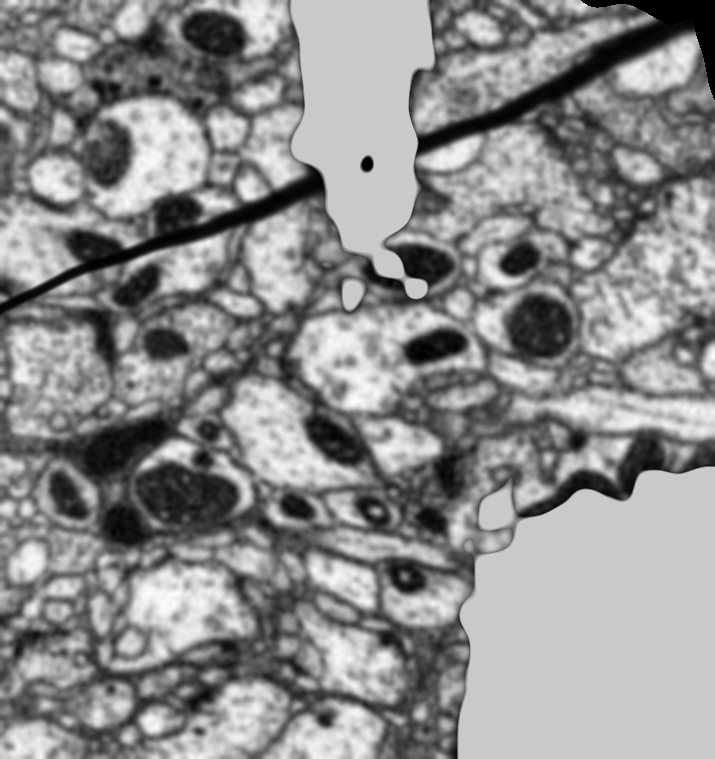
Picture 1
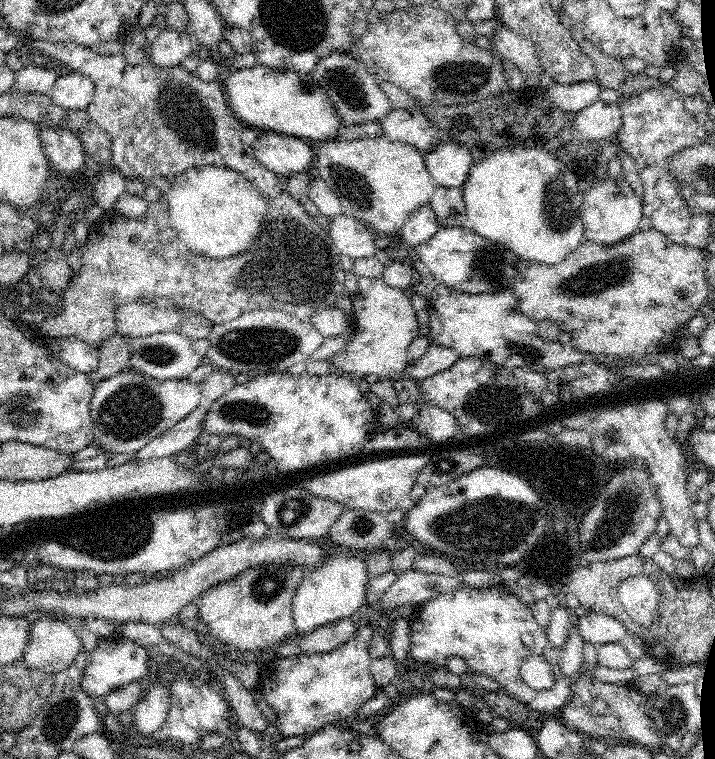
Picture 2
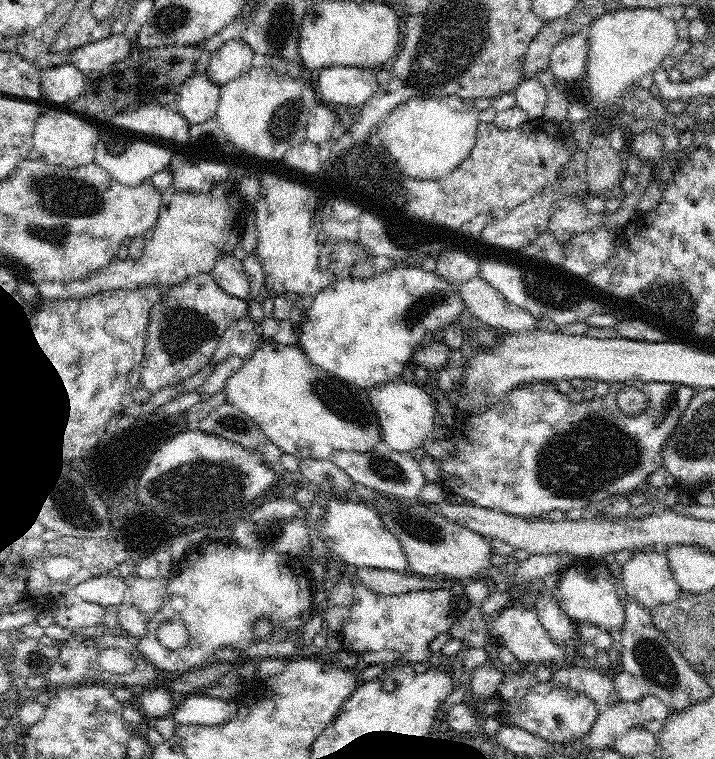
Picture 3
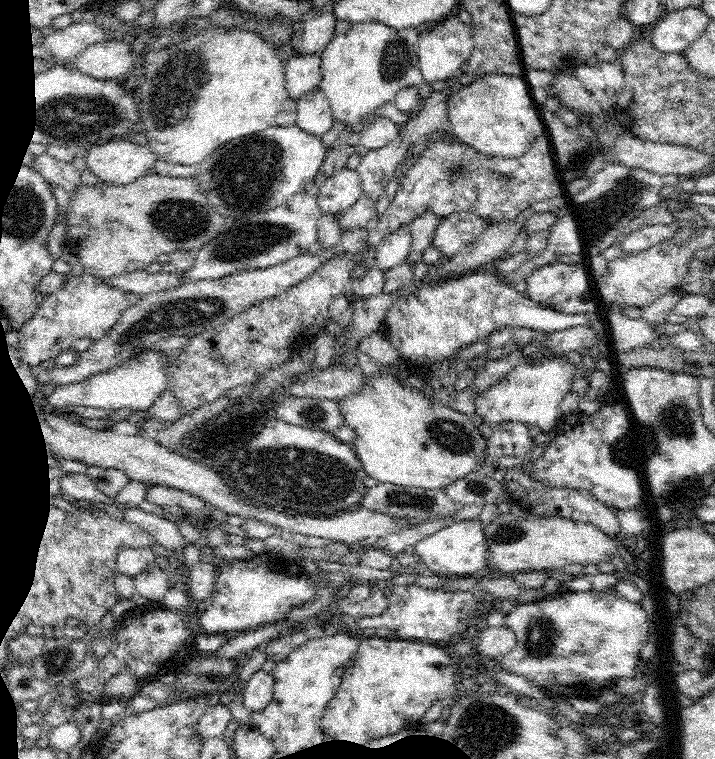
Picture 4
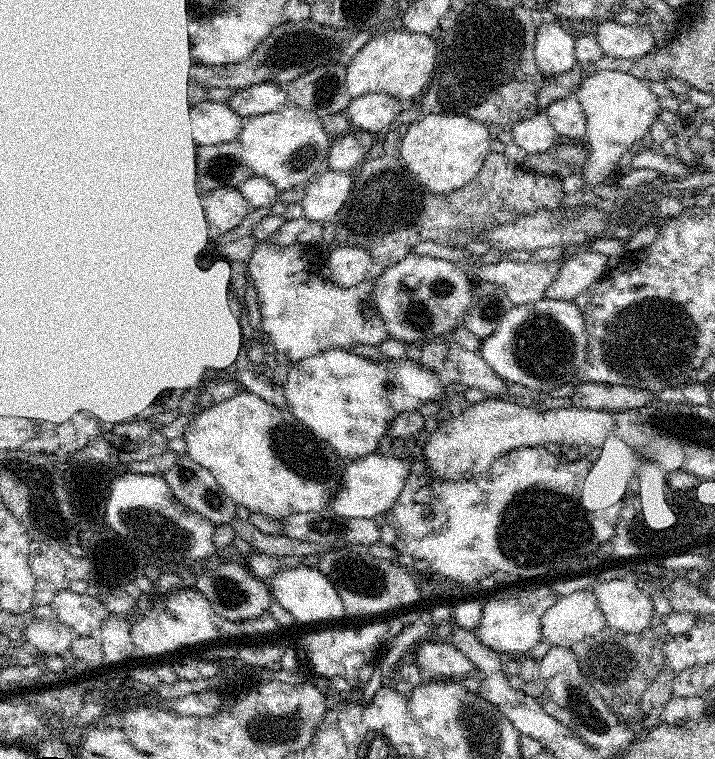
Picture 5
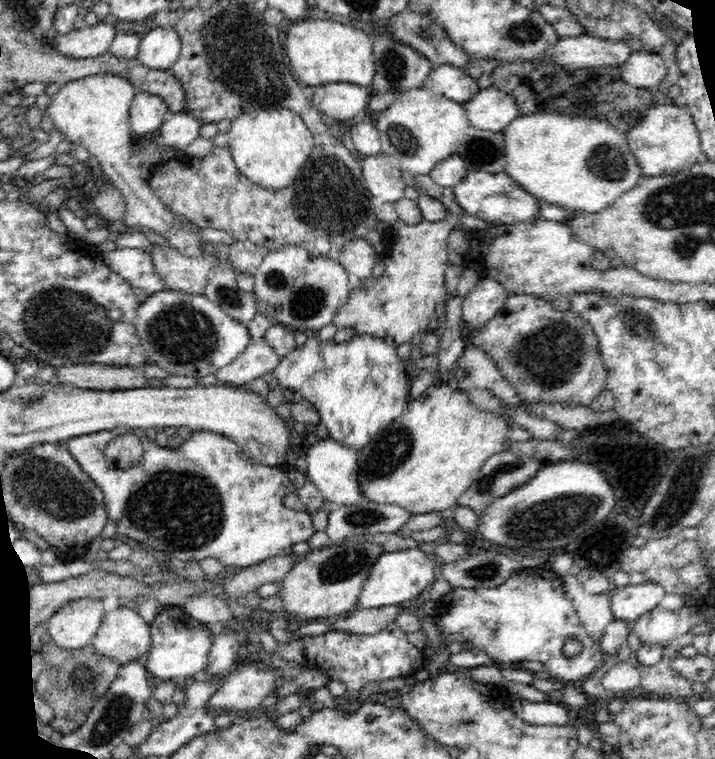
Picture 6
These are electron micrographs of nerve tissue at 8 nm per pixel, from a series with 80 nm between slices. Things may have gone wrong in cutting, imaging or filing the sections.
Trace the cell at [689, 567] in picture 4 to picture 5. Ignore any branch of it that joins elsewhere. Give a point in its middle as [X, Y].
[570, 619]

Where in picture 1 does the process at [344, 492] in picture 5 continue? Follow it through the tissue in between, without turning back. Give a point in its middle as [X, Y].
[392, 442]

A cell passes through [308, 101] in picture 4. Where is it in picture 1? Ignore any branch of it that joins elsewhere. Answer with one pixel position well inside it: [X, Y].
[250, 187]

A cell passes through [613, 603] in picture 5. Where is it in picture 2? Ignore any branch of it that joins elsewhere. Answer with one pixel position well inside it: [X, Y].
[1, 639]

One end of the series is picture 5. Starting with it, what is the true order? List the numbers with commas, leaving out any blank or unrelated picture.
5, 6, 3, 2, 1, 4

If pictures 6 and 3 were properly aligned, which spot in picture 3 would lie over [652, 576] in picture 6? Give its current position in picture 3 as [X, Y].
[89, 571]

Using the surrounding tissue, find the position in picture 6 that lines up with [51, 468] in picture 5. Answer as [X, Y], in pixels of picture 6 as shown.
[683, 453]

